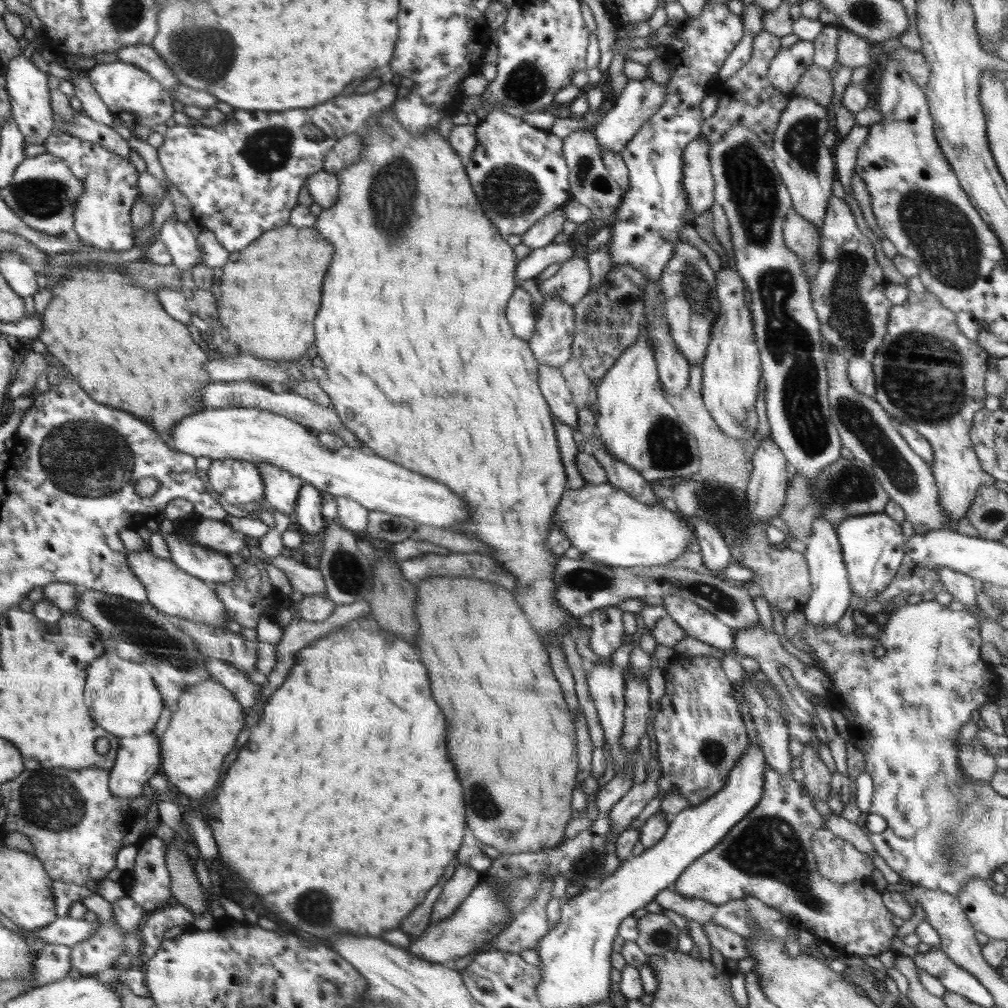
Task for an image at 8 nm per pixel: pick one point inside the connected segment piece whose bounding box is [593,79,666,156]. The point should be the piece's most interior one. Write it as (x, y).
(641, 99)

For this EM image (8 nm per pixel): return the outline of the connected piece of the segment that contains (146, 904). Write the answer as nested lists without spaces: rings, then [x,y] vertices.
[[[157,837],[137,844],[134,868],[119,880],[125,896],[147,912],[159,910],[170,902],[170,879],[165,842]]]

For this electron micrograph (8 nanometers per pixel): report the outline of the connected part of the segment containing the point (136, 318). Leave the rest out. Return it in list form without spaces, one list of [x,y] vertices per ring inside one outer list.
[[[76,261],[70,263],[67,268],[67,276],[63,276],[56,284],[50,285],[54,298],[48,303],[43,312],[43,330],[37,338],[46,345],[50,355],[57,357],[60,363],[64,365],[65,370],[80,381],[81,387],[89,393],[90,397],[93,397],[94,400],[102,400],[102,404],[114,404],[114,408],[126,408],[126,412],[134,412],[134,416],[141,417],[142,420],[152,421],[153,428],[156,428],[156,431],[166,438],[166,435],[169,435],[180,420],[204,409],[201,401],[201,390],[212,383],[208,373],[205,371],[206,354],[190,338],[190,332],[188,332],[186,324],[182,324],[182,321],[170,316],[165,311],[156,293],[142,288],[136,281],[129,280],[129,276],[125,276],[125,265],[110,264],[102,261]]]

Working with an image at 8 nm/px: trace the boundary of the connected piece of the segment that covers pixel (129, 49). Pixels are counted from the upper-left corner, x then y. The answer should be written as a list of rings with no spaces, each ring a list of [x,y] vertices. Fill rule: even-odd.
[[[134,45],[122,47],[115,52],[120,61],[126,61],[145,69],[150,76],[156,78],[166,91],[176,89],[179,84],[174,76],[174,71],[166,64],[166,61],[150,45]]]

